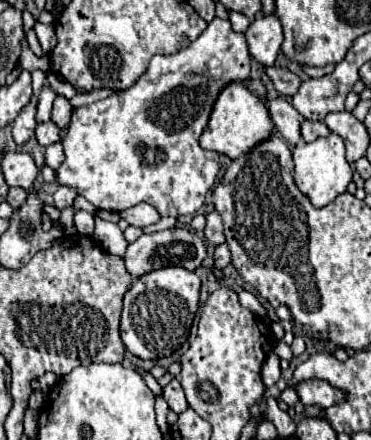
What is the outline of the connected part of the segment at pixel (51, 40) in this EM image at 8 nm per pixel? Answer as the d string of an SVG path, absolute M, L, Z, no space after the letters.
M37 22L37 24L35 24L35 34L37 34L37 38L39 38L39 42L41 42L41 48L43 48L45 52L51 52L53 46L57 44L53 24L41 24L41 22Z

